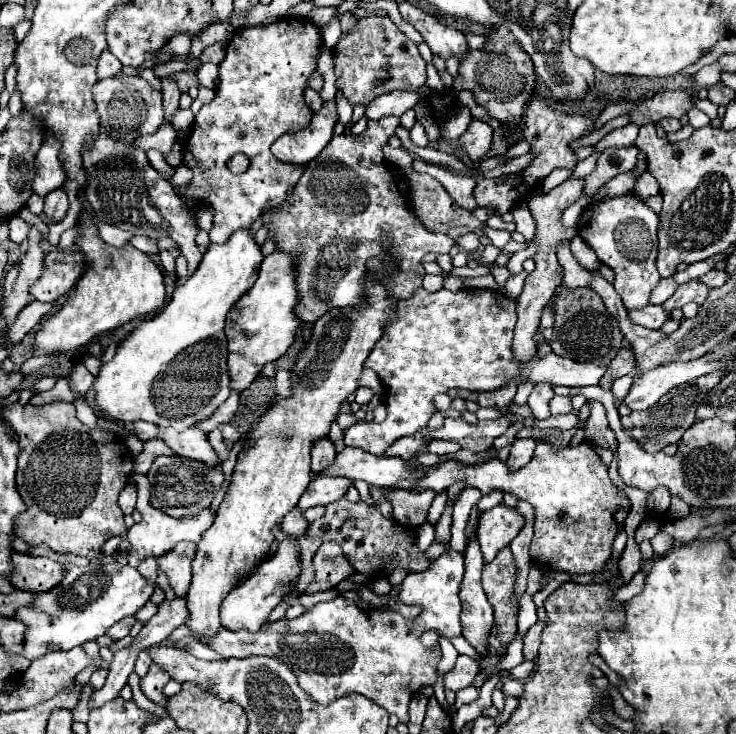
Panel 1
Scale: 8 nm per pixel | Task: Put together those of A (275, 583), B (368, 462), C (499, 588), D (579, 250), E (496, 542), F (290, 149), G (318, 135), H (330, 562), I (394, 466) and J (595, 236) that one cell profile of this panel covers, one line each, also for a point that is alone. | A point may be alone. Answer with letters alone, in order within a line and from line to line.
A
B I
C
D
E
F G
H
J

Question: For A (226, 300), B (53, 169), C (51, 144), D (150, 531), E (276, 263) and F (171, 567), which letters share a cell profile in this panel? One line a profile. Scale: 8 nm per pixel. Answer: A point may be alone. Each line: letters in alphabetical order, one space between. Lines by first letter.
A
B C
D
E
F

